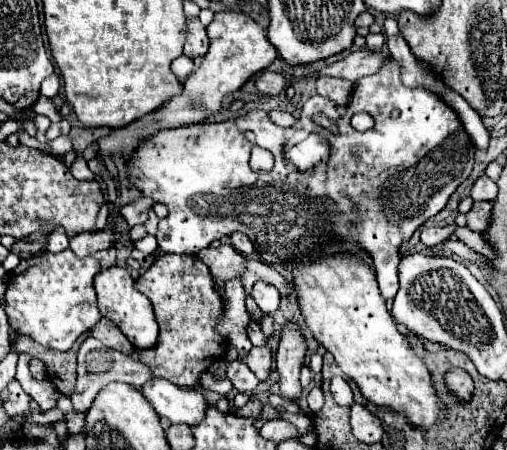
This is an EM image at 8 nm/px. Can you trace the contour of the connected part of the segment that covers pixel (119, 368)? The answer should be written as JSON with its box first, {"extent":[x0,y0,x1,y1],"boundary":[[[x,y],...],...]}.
{"extent":[70,338,150,412],"boundary":[[[86,338],[80,346],[78,352],[78,382],[76,382],[76,392],[70,396],[72,404],[78,412],[86,412],[92,406],[94,396],[110,382],[124,382],[130,384],[134,388],[142,388],[148,380],[150,380],[150,368],[146,368],[144,364],[138,364],[138,360],[134,360],[132,356],[126,356],[122,352],[114,352],[110,348],[106,348],[100,340],[96,338]]]}

